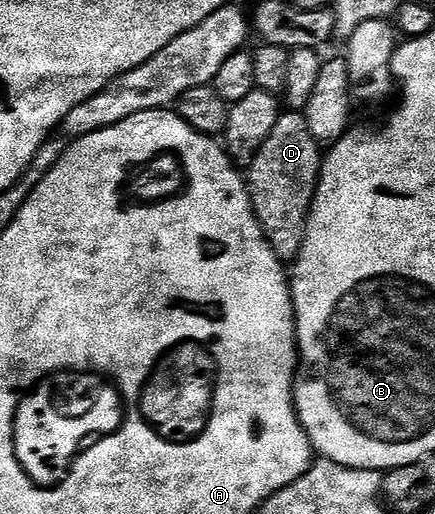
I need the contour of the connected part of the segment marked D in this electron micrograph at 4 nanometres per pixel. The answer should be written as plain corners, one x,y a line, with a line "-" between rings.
286,112
279,117
276,128
248,168
246,179
254,212
271,246
284,262
295,261
303,244
310,206
324,161
320,150
320,144
311,136
305,115

